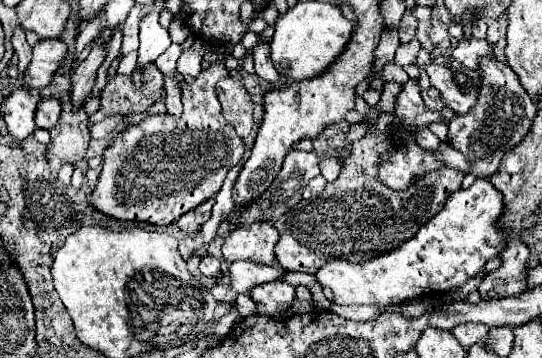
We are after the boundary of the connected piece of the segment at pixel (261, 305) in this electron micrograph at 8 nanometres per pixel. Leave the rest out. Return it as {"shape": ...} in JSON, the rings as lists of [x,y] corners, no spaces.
{"shape":[[[284,280],[266,282],[250,290],[250,298],[256,304],[256,312],[262,316],[272,316],[274,312],[284,312],[292,306],[295,288]]]}

